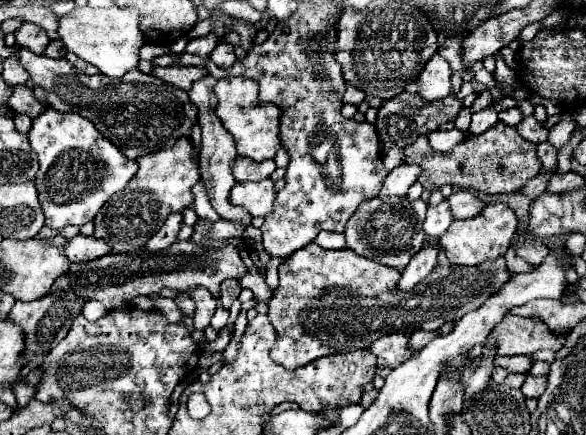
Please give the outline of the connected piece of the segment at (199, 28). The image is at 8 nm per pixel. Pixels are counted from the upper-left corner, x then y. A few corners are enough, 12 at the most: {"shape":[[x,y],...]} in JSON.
{"shape":[[210,19],[199,21],[187,37],[205,36],[213,29]]}

